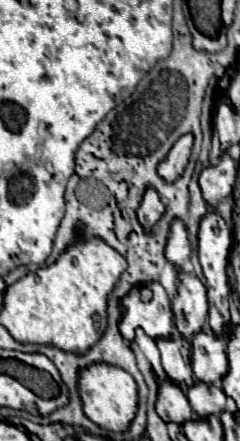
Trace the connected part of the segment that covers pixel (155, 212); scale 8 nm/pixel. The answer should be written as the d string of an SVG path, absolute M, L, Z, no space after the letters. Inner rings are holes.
M147 189L147 195L145 195L145 199L143 199L143 203L141 203L139 211L137 211L139 223L141 223L143 231L151 233L153 227L163 217L163 213L165 213L165 207L159 203L159 197L157 197L155 189Z

